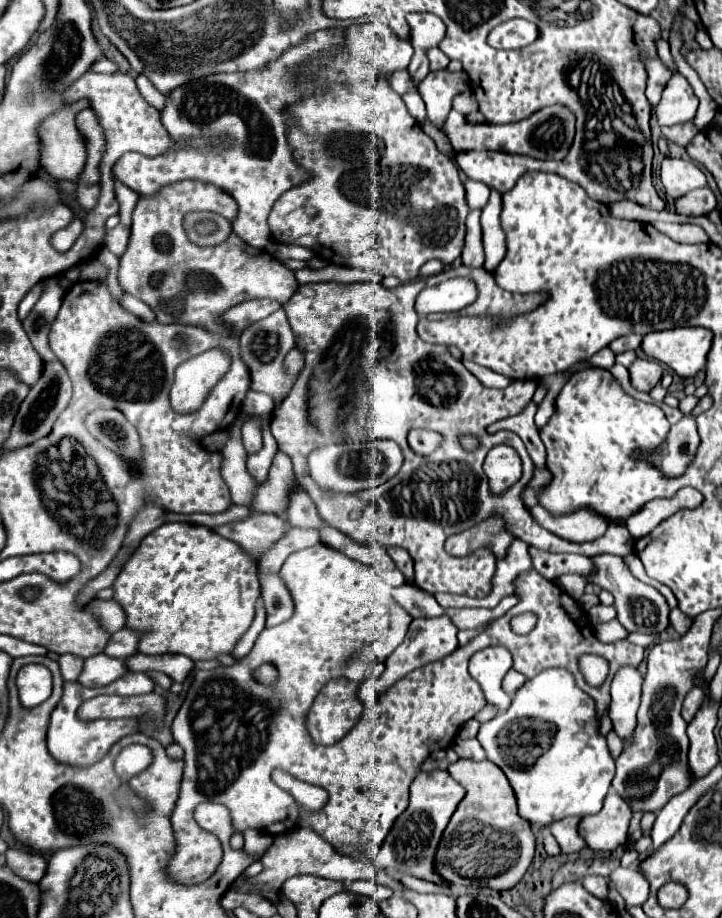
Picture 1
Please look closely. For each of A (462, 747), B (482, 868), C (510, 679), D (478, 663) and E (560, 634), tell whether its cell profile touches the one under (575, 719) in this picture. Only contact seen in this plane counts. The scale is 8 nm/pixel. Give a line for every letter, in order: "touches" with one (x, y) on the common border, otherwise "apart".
A: touches (482, 747)
B: touches (513, 791)
C: touches (518, 687)
D: touches (508, 707)
E: touches (575, 683)

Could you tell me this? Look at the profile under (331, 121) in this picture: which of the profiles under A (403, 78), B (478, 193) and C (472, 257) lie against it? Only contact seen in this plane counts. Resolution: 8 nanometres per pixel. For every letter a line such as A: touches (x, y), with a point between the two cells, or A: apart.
A: touches (391, 86)
B: touches (465, 197)
C: touches (465, 233)

